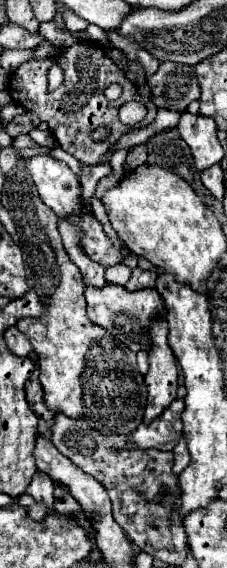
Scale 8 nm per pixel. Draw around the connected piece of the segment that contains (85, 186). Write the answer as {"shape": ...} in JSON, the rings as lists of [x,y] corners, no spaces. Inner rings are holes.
{"shape":[[[100,164],[96,168],[86,168],[82,166],[82,174],[80,174],[80,184],[82,184],[82,194],[86,198],[86,202],[90,200],[90,196],[96,190],[96,184],[102,176],[108,176],[112,172],[112,168],[108,164]]]}

